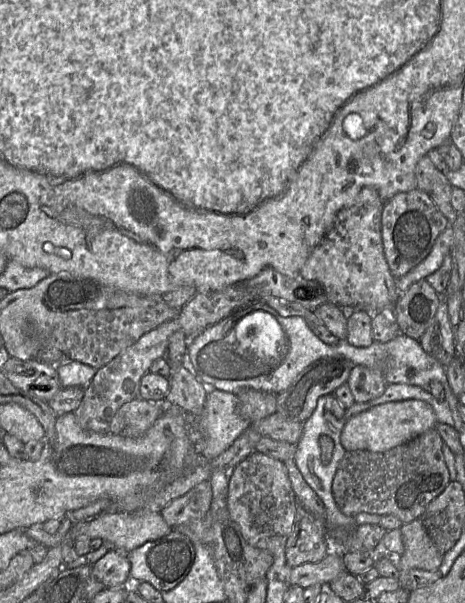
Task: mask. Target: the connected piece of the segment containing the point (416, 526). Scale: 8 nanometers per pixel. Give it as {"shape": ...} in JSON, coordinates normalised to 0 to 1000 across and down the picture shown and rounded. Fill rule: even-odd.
{"shape":[[[903,859],[865,869],[858,877],[869,915],[852,927],[856,945],[942,945],[953,930],[953,920],[931,902]]]}

